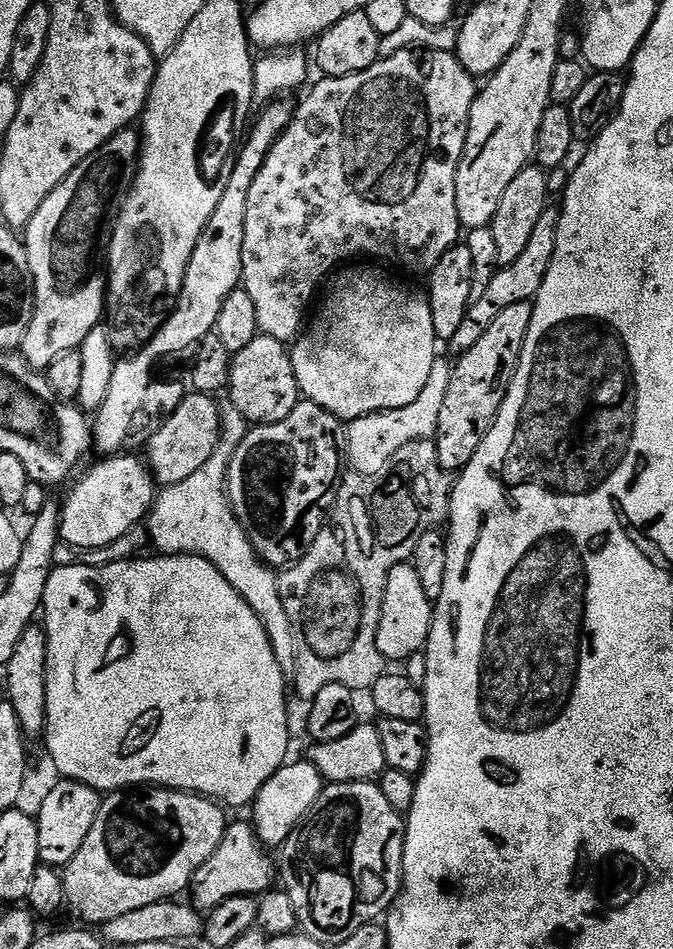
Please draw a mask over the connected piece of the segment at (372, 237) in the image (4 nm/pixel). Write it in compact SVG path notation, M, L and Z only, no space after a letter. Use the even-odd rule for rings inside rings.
M407 48L398 54L377 60L358 74L350 74L342 78L330 76L317 81L312 89L311 87L307 89L308 97L301 104L295 105L290 126L273 142L270 154L262 170L258 170L258 178L254 178L254 186L250 186L250 194L246 198L246 234L242 242L240 283L246 294L250 294L250 302L254 302L254 314L258 314L261 333L285 342L295 341L305 327L304 315L312 304L312 295L316 291L317 293L321 291L322 285L337 271L338 266L355 261L352 260L355 256L393 260L394 263L401 264L412 272L428 274L438 262L438 258L442 258L446 250L450 250L462 240L456 201L456 175L466 146L468 119L472 104L476 100L478 84L460 65L459 58L452 52L439 52L433 48L423 50Z

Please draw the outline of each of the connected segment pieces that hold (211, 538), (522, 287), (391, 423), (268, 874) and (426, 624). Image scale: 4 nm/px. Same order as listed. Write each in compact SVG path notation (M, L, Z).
M231 406L225 407L220 414L220 441L210 458L210 462L204 465L195 474L190 474L186 482L178 482L161 487L152 502L152 510L146 517L148 539L151 547L157 553L165 556L204 556L215 568L220 571L222 578L242 594L242 598L258 614L258 622L266 630L266 638L270 638L270 646L274 650L274 658L278 658L278 666L284 671L285 677L292 678L296 675L296 663L298 662L298 642L294 642L294 626L290 626L290 617L286 614L286 606L282 606L282 594L280 593L280 578L277 569L268 565L263 558L256 553L246 530L238 522L238 518L232 512L228 501L228 467L234 450L242 442L244 435L250 431L250 425L238 410Z
M545 206L542 210L542 218L538 218L534 235L526 250L515 262L497 267L488 277L488 285L479 302L468 305L466 318L462 318L462 326L454 333L450 341L450 348L456 354L470 350L470 346L478 343L478 338L486 334L486 326L506 310L506 306L514 306L514 302L535 301L538 290L542 290L542 282L546 282L546 274L550 270L550 262L554 258L554 246L558 238L558 226L560 225L560 209L556 206Z
M437 358L430 370L430 378L426 386L410 406L402 406L398 410L375 412L357 420L347 421L344 438L346 464L351 471L358 474L378 474L402 446L419 440L431 440L438 430L438 417L442 414L442 401L446 399L446 390L450 390L450 378L453 365L447 364L444 358Z
M229 823L224 831L222 842L202 866L194 874L190 885L190 903L197 912L207 914L213 912L218 905L226 902L226 898L235 896L259 897L273 887L272 879L278 876L278 868L270 857L269 849L261 844L256 836L256 829L251 823Z
M405 562L390 570L390 578L386 578L386 594L382 602L382 618L378 622L378 650L385 661L403 662L414 654L424 652L428 635L432 629L433 601L426 598L426 590L422 590L422 578L418 578L418 570L411 563Z

